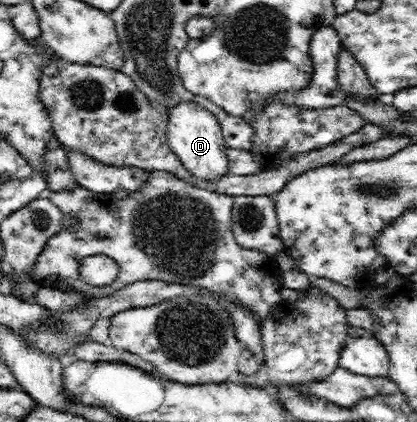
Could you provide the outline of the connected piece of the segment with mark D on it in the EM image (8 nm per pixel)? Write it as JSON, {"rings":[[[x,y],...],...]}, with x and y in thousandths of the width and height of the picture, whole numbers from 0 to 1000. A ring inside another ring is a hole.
{"rings":[[[436,242],[400,263],[400,320],[405,348],[432,374],[441,398],[472,424],[523,429],[549,410],[544,344],[520,280],[470,242]]]}

